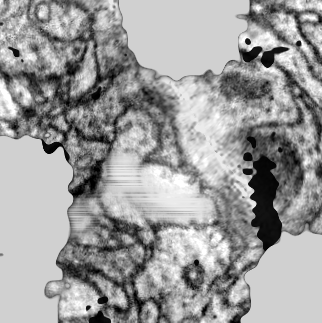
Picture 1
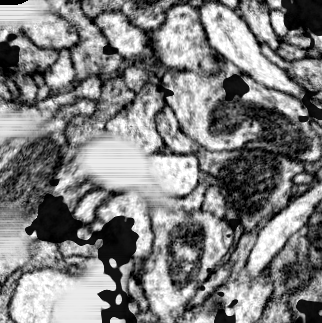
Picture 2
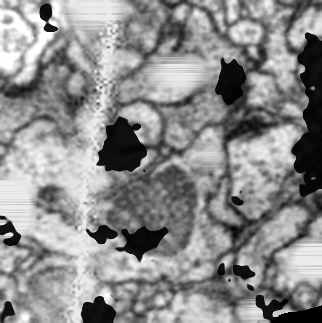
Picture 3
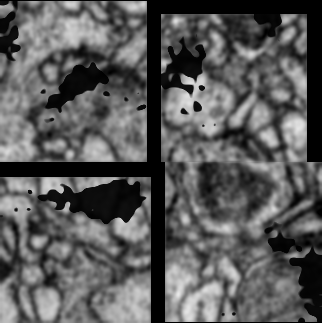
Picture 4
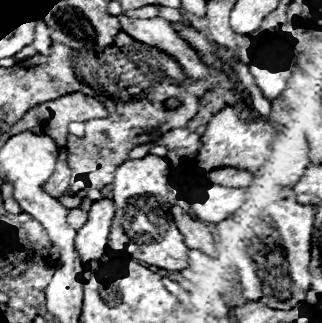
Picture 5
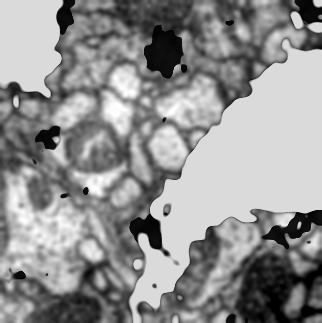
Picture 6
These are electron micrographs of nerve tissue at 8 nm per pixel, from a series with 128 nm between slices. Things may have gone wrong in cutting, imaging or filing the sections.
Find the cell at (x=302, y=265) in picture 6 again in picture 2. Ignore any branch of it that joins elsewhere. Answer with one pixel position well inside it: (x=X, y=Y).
(x=291, y=53)

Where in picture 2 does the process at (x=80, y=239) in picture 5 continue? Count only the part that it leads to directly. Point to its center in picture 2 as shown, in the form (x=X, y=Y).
(x=129, y=210)

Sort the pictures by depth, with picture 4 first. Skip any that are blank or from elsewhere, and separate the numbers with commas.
4, 3, 1, 2, 6, 5

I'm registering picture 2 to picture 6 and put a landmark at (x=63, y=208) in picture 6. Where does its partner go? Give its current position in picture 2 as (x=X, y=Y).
(x=239, y=275)

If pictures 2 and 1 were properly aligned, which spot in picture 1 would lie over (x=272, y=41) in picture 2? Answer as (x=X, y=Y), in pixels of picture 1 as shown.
(x=285, y=11)

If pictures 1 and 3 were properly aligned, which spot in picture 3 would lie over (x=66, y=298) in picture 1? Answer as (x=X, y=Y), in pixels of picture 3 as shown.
(x=5, y=76)

